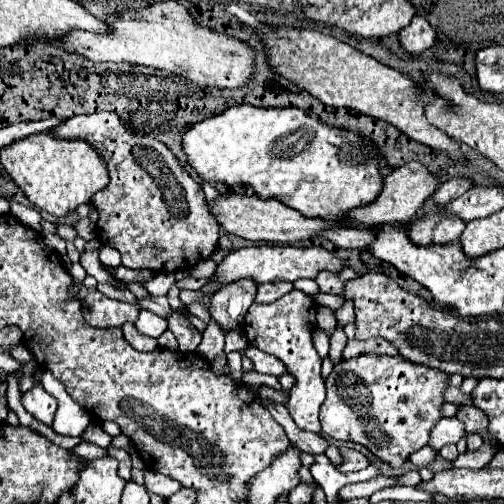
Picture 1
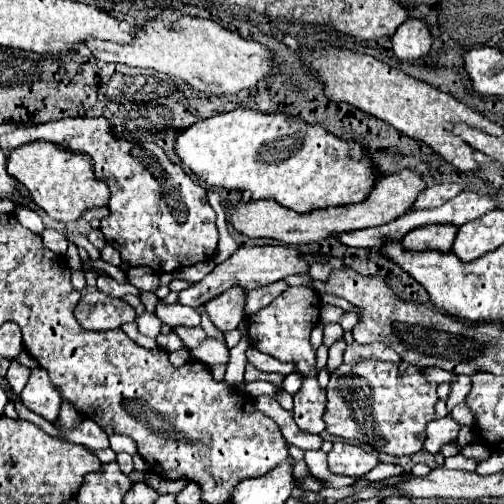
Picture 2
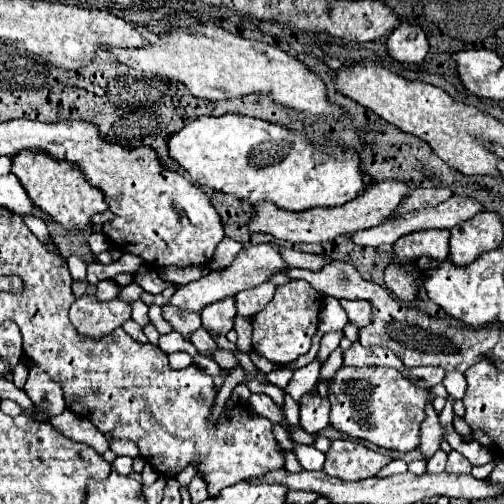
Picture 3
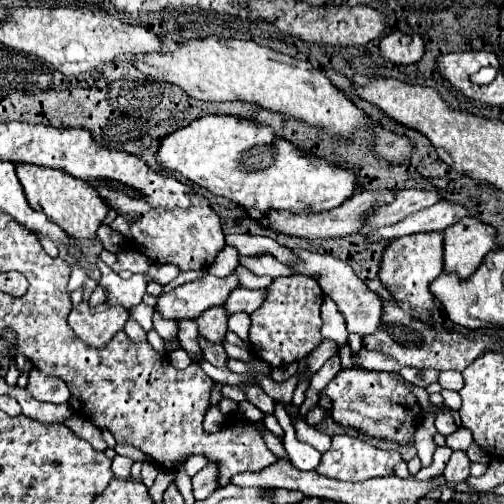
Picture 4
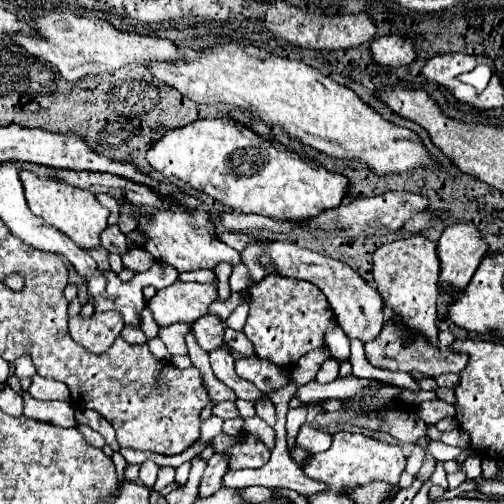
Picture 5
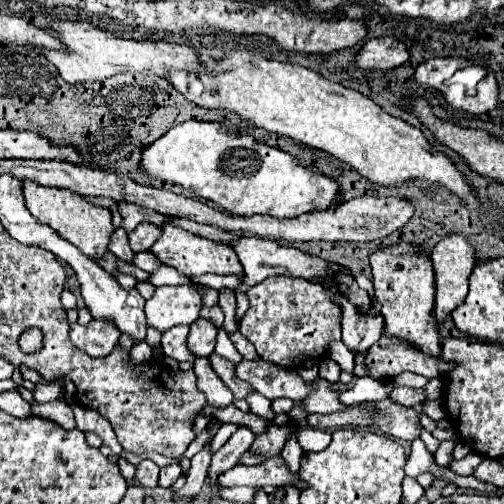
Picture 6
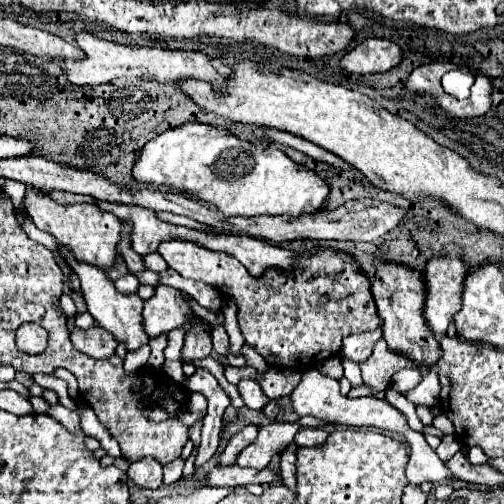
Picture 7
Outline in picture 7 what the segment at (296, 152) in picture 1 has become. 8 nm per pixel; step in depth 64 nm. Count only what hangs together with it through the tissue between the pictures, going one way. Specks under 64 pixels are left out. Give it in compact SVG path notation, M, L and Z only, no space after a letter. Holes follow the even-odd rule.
M198 122L170 128L146 142L132 168L132 178L144 184L176 188L202 202L210 202L226 218L296 218L320 210L328 196L328 184L316 172L292 162L282 150L274 146L258 148L226 130Z

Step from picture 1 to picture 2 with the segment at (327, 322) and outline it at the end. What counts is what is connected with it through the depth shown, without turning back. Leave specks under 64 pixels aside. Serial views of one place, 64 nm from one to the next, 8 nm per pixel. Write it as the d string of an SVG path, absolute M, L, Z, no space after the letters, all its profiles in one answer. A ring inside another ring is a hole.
M330 324L330 326L324 326L324 344L326 348L330 348L336 340L340 340L344 336L344 330L340 324Z

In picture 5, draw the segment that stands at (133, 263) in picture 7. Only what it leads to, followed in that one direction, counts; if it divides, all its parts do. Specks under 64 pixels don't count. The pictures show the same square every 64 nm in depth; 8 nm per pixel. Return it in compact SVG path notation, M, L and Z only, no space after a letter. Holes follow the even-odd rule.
M108 226L104 230L102 236L102 244L110 254L120 254L124 256L128 252L128 244L126 244L126 236L122 234L122 230L118 226Z

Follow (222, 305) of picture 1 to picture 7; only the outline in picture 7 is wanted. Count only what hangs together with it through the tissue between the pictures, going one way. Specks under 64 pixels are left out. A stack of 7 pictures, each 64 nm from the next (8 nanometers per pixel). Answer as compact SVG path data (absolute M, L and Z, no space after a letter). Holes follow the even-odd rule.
M192 326L186 332L184 338L184 346L182 346L182 358L180 362L198 362L202 358L206 358L212 352L212 338L210 332L204 326Z

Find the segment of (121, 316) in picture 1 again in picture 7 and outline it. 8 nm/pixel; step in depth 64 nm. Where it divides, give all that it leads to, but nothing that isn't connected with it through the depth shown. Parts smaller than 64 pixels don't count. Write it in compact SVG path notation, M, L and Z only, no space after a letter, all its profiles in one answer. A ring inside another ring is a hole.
M92 326L88 330L74 330L70 334L70 340L72 344L82 352L82 354L88 354L90 358L110 358L116 350L116 340L112 340L112 334L110 332L104 332L104 328L100 326Z

